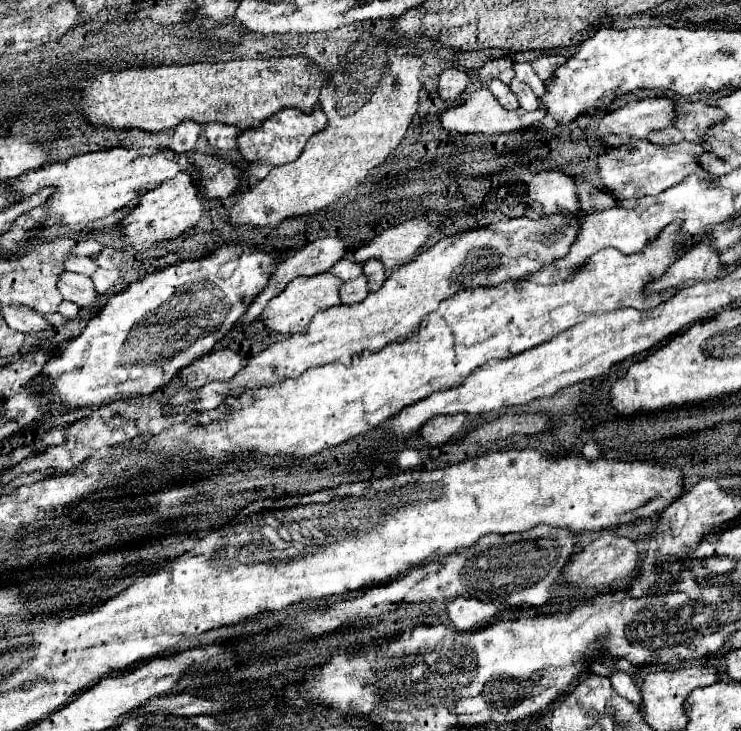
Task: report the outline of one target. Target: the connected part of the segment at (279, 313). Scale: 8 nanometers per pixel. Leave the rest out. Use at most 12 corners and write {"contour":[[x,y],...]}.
{"contour":[[331,272],[295,278],[261,320],[279,334],[309,328],[311,318],[341,304]]}

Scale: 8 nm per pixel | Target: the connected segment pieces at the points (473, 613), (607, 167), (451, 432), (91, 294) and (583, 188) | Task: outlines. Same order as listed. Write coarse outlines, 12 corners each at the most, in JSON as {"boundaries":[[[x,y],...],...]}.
{"boundaries":[[[455,598],[447,604],[457,630],[475,630],[497,616],[491,602]],[[633,140],[599,158],[601,182],[635,208],[709,176],[689,142]],[[465,414],[437,416],[421,428],[429,446],[441,448],[457,438]],[[65,272],[59,292],[79,308],[95,302],[93,280],[85,274]],[[579,184],[577,194],[581,210],[617,208],[617,200],[603,186]]]}

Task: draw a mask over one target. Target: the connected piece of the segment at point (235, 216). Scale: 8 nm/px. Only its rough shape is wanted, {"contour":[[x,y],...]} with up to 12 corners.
{"contour":[[393,20],[297,34],[335,62],[329,126],[239,198],[277,228],[353,190],[401,144],[423,58]]}

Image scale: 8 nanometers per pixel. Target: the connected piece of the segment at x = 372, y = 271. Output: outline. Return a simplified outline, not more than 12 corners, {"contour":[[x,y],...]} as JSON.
{"contour":[[371,258],[363,264],[369,290],[375,292],[385,282],[385,266]]}

